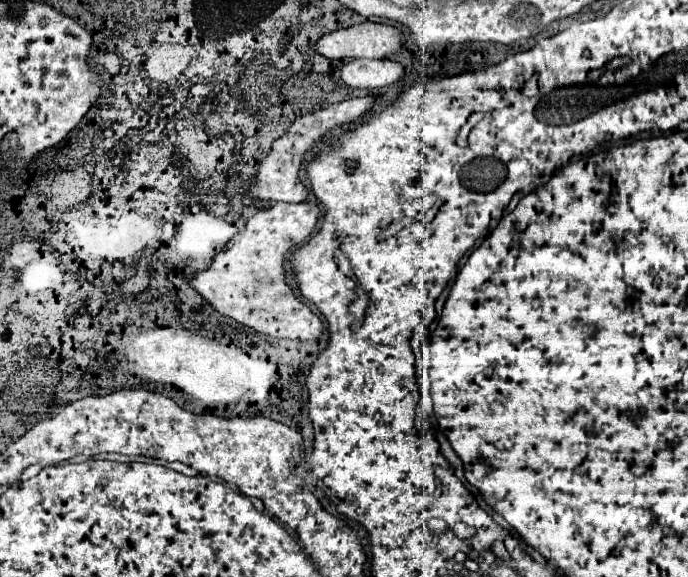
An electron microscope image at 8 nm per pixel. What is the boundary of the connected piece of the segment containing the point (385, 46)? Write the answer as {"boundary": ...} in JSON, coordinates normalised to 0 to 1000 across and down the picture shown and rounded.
{"boundary":[[[522,40],[504,50],[472,57],[458,85],[478,102],[560,102],[583,85],[583,54],[557,40]]]}

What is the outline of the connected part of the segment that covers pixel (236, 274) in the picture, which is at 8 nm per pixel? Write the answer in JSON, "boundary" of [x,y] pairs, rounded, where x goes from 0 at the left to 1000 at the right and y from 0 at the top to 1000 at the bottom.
{"boundary":[[[400,352],[391,362],[374,366],[356,397],[339,407],[307,459],[275,480],[275,494],[324,549],[336,549],[353,567],[374,577],[408,588],[458,591],[467,584],[467,553],[435,522],[414,490],[414,442],[438,425],[458,397],[464,359],[458,352]]]}

